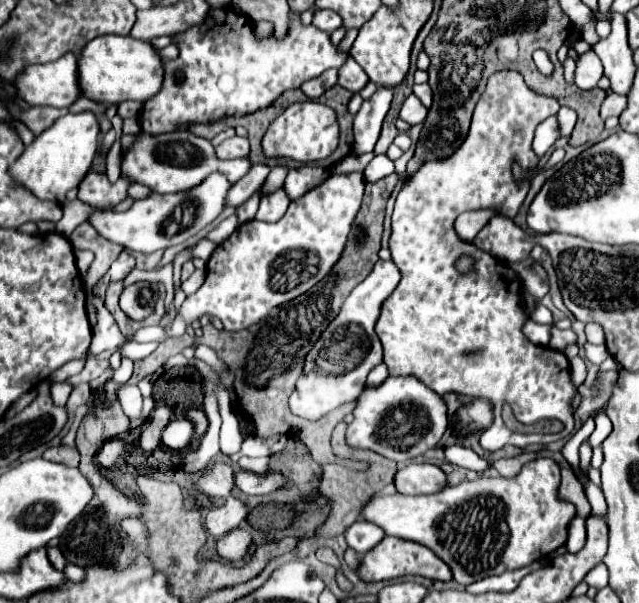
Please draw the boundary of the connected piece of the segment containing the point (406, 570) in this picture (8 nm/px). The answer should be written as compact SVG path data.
M386 536L376 548L372 548L370 552L366 552L362 556L362 566L360 566L358 574L364 582L392 580L392 578L402 578L402 576L424 576L424 578L442 580L442 582L452 580L452 572L450 572L448 564L444 560L440 560L430 548L424 548L418 542L394 538L394 536Z

